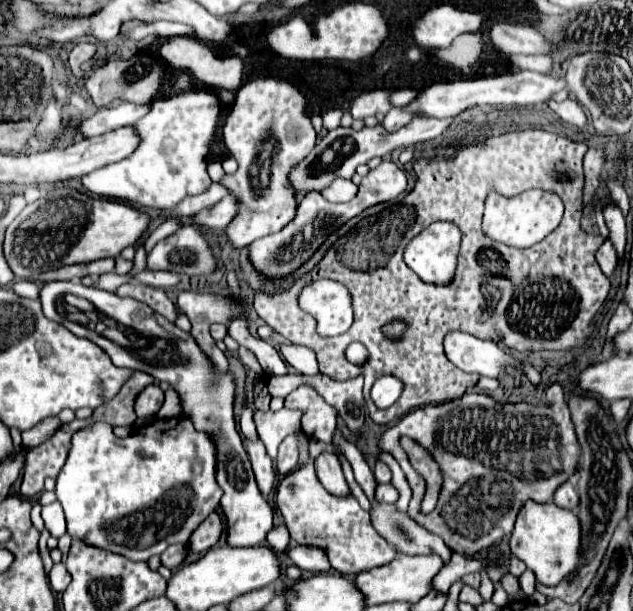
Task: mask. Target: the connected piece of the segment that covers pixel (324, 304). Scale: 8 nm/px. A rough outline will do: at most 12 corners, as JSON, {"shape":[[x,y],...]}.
{"shape":[[332,279],[304,285],[298,305],[324,337],[354,321],[350,291]]}

